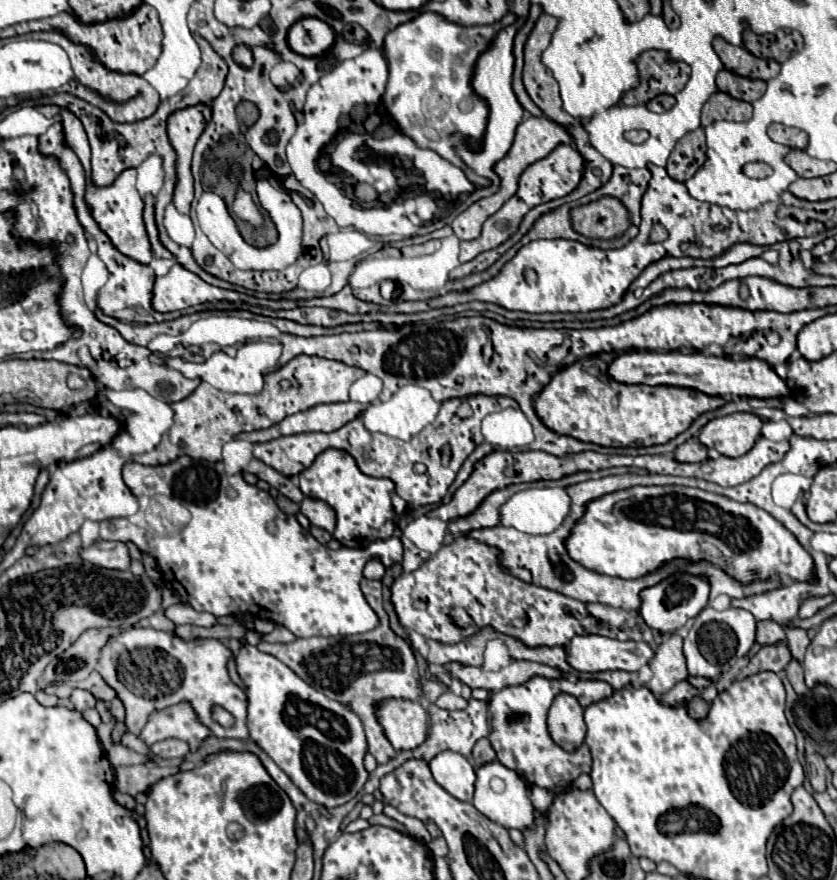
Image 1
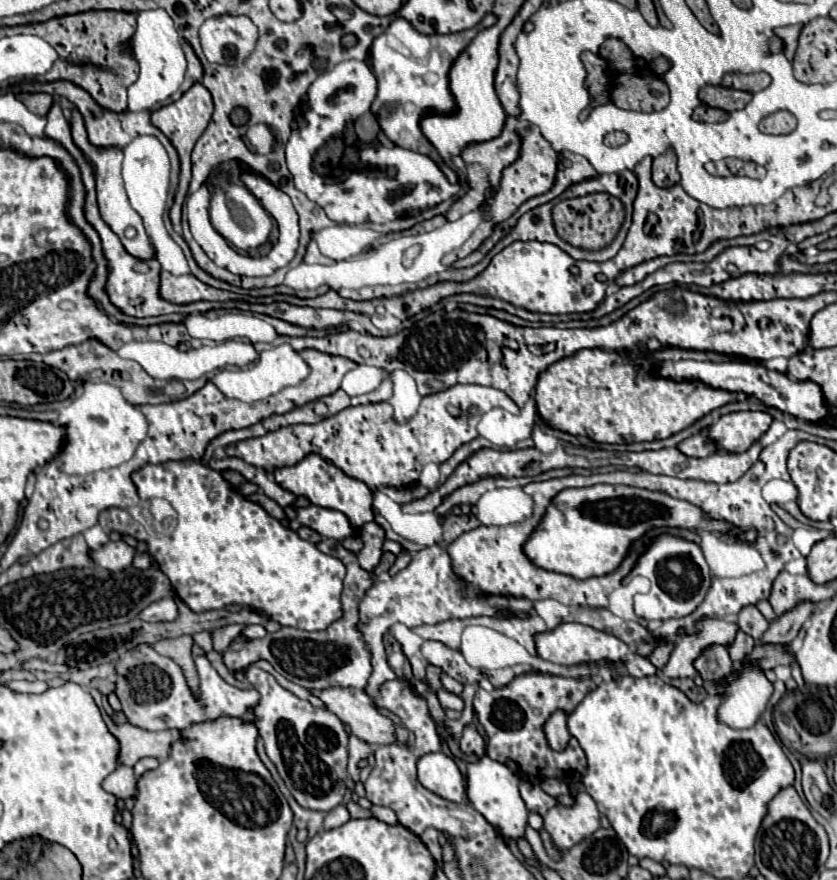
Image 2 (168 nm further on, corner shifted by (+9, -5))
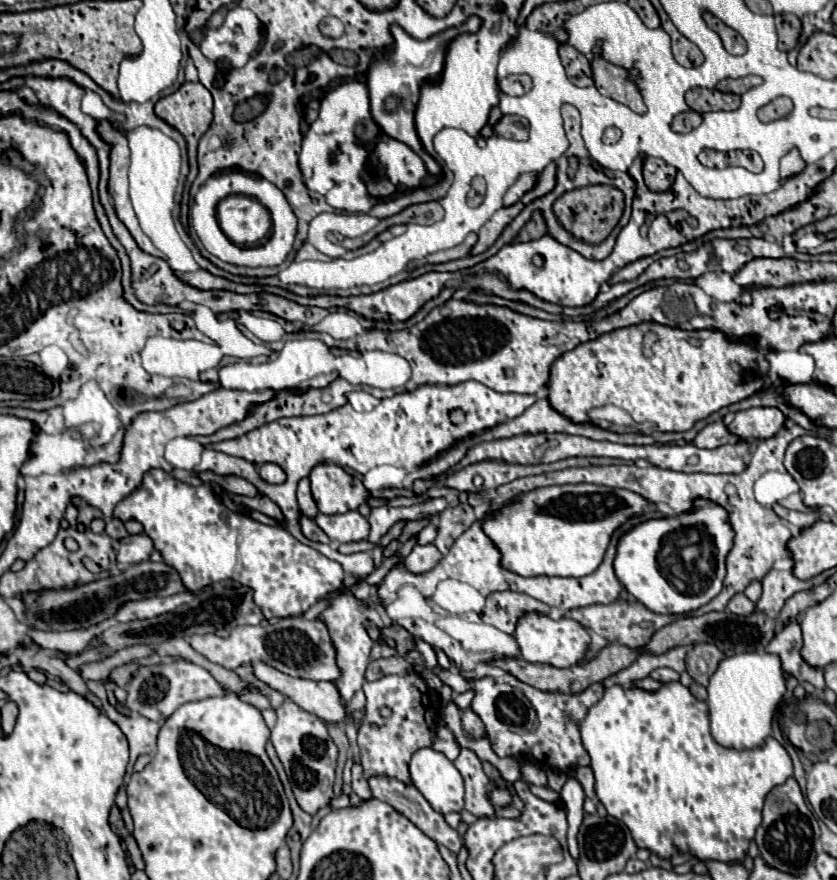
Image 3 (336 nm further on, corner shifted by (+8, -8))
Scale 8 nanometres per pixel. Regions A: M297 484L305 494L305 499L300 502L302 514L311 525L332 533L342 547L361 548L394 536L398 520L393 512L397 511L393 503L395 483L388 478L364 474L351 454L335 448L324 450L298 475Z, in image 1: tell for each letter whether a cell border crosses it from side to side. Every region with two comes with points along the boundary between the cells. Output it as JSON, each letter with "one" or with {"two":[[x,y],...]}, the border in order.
{"A":{"two":[[305,497],[320,499],[332,509],[335,516],[332,532]]}}

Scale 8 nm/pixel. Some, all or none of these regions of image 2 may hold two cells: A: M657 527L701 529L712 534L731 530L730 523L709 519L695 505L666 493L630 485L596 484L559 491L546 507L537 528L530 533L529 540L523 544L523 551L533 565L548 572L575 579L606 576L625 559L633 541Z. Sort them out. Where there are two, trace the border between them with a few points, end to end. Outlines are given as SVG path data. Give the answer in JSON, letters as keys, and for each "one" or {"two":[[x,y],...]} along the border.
{"A":"one"}

